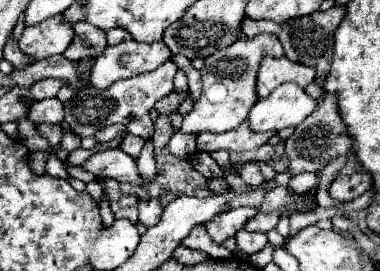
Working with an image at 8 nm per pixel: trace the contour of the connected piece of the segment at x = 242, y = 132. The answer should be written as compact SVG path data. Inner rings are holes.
M243 121L237 129L231 129L227 133L201 133L197 135L197 151L251 151L263 143L275 133L253 133L249 131L249 123Z

